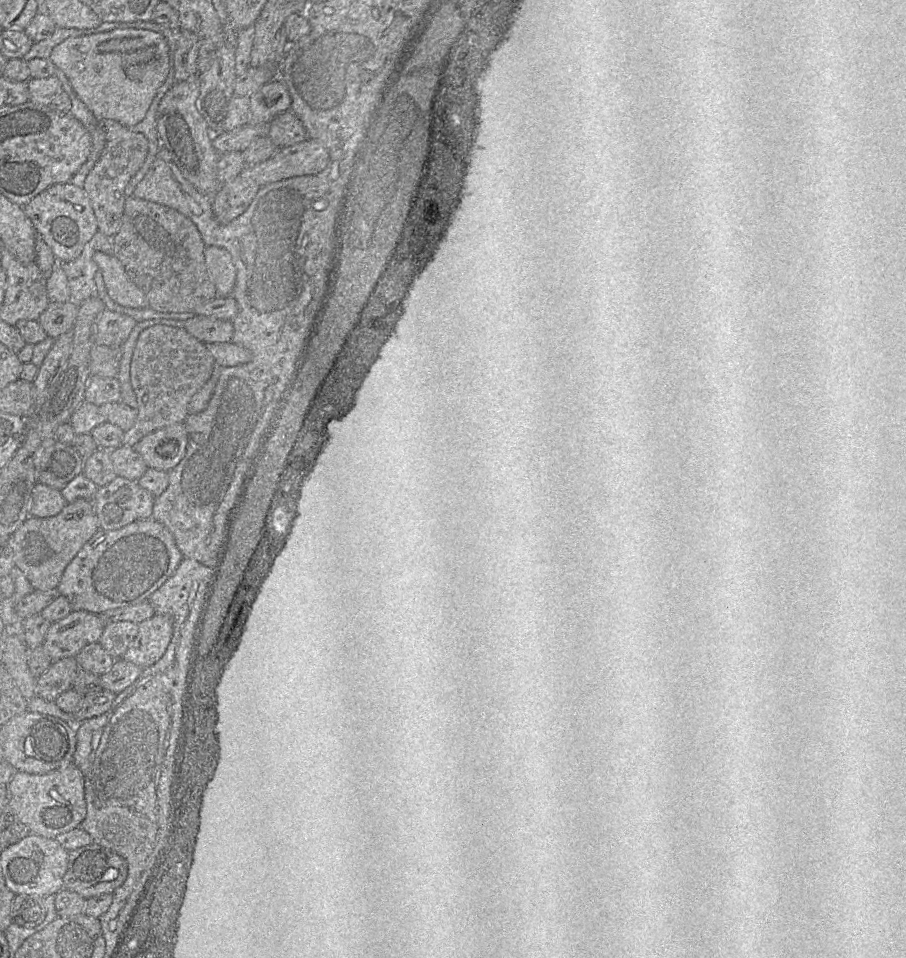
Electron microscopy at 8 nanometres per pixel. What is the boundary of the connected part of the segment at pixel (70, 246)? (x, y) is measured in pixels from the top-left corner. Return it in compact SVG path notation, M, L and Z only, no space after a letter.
M71 182L48 187L23 209L37 236L50 247L58 262L68 262L79 257L85 244L98 231L97 220L88 196L82 187Z

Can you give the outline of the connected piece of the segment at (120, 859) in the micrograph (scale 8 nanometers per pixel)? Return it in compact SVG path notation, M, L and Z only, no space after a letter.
M101 841L71 850L69 886L89 896L115 892L129 876L128 856Z

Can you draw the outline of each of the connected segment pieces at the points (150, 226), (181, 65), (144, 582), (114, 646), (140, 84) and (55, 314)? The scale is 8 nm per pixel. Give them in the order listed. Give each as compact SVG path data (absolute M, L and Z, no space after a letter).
M133 195L127 196L119 229L111 239L112 255L121 262L129 278L144 293L151 309L161 313L194 313L217 297L205 265L205 244L201 235L195 224L178 211Z
M177 30L177 44L174 52L175 82L185 81L197 74L198 37L195 33Z
M150 517L132 522L117 530L98 531L67 565L57 588L64 588L67 594L75 595L80 600L81 609L106 615L115 609L131 606L153 596L174 574L183 558L171 532Z
M117 623L109 626L102 644L113 657L120 660L130 655L141 634L141 625L136 623Z
M114 29L69 37L55 46L49 60L68 78L77 97L97 120L112 119L124 126L139 123L169 72L165 37L146 29Z
M71 300L49 302L48 307L38 319L47 337L56 339L71 331L78 315L79 306Z

